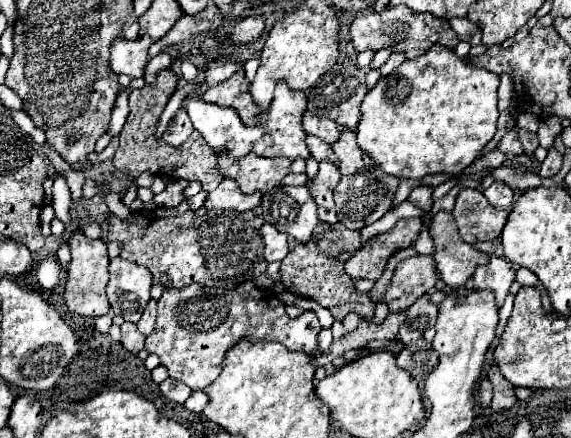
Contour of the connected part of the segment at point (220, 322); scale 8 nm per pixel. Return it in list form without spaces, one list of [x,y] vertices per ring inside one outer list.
[[[245,281],[233,291],[209,289],[197,283],[183,289],[167,289],[159,299],[157,313],[157,325],[147,337],[145,349],[159,355],[169,375],[193,391],[201,391],[217,379],[227,349],[245,337],[279,341],[289,351],[309,353],[317,349],[317,333],[321,331],[315,311],[303,311],[299,317],[289,319],[283,301],[271,289],[259,289],[253,281]]]

